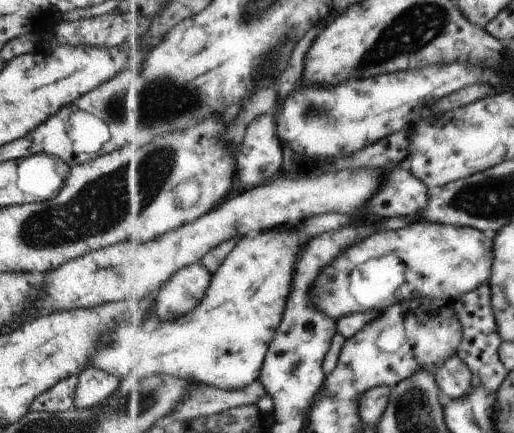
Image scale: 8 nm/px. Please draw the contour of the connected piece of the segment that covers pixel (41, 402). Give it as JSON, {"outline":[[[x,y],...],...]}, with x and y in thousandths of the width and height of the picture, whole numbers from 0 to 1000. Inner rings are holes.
{"outline":[[[126,871],[109,882],[95,901],[88,901],[76,919],[58,928],[64,938],[56,947],[107,952],[138,945],[150,880],[148,871]]]}

